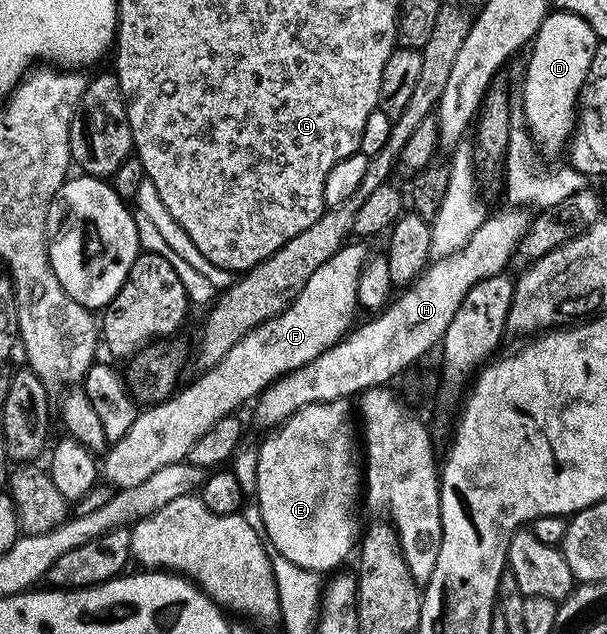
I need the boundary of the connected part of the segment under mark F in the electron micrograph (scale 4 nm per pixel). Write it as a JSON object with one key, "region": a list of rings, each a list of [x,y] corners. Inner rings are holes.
{"region":[[[344,244],[337,253],[329,256],[329,260],[325,260],[325,264],[321,264],[321,268],[317,268],[317,272],[309,276],[305,288],[301,288],[299,295],[277,317],[262,322],[260,326],[250,330],[216,366],[206,369],[192,386],[183,391],[180,389],[174,396],[168,397],[165,402],[156,402],[140,409],[137,420],[133,420],[133,428],[129,428],[129,432],[125,432],[121,440],[112,442],[106,447],[101,458],[102,481],[119,490],[133,488],[141,484],[147,477],[152,476],[158,469],[184,461],[189,448],[193,448],[195,441],[205,436],[205,432],[209,432],[209,428],[213,428],[217,420],[221,420],[226,414],[235,414],[238,406],[257,399],[268,385],[281,376],[316,360],[331,346],[342,341],[352,329],[351,317],[354,316],[359,306],[357,280],[361,276],[361,268],[365,261],[365,253],[363,254],[362,248],[351,245]]]}

